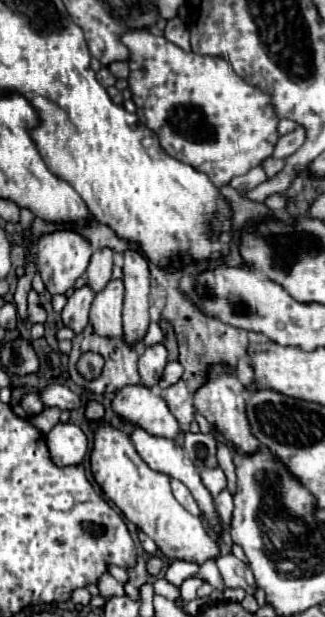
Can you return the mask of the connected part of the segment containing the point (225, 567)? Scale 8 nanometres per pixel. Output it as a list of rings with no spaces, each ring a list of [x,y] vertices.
[[[226,554],[226,556],[220,556],[216,560],[216,564],[224,578],[226,588],[242,588],[242,590],[246,590],[246,594],[256,592],[258,586],[256,586],[254,574],[246,562],[238,560],[234,554]]]

